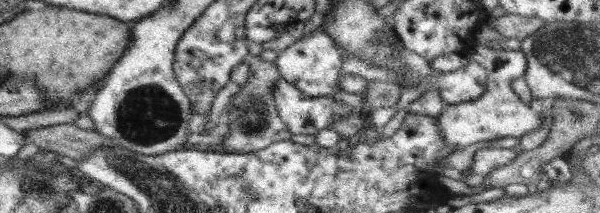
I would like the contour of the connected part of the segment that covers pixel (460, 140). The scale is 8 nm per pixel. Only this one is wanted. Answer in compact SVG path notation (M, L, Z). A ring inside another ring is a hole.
M480 44L469 55L470 60L481 65L489 77L485 91L478 97L458 104L450 104L436 117L441 130L441 138L449 148L463 150L471 144L496 138L517 137L530 134L541 127L543 117L513 91L511 82L522 78L527 70L527 59L521 50L493 50Z

